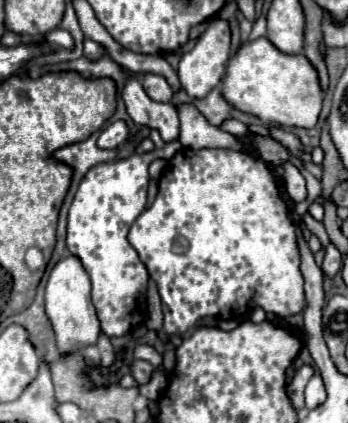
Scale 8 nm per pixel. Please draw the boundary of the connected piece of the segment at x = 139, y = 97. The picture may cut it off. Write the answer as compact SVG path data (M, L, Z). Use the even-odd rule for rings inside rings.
M136 78L128 80L122 96L124 96L126 110L128 110L130 118L138 126L148 126L148 128L158 130L164 142L170 142L178 136L180 118L178 118L176 106L172 106L170 102L168 104L154 102Z

